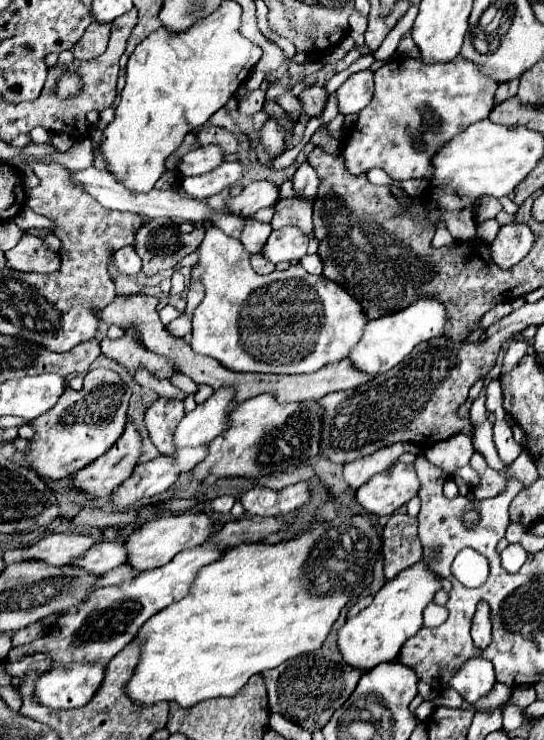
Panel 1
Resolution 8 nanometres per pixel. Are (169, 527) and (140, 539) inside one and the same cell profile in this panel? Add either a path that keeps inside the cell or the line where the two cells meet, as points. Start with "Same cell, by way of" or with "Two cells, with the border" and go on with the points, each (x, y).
Same cell, by way of (154, 529)

